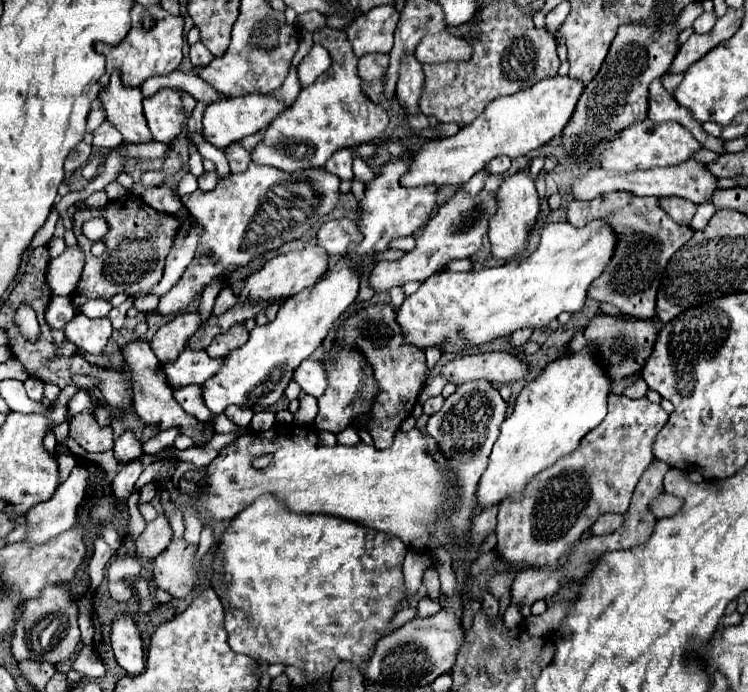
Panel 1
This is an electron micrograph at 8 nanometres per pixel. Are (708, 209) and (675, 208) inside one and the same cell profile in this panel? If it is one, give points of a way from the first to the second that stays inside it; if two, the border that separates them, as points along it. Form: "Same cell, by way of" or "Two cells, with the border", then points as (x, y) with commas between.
Two cells, with the border (690, 227), (690, 224), (692, 223), (692, 220), (694, 219), (697, 210), (697, 205)

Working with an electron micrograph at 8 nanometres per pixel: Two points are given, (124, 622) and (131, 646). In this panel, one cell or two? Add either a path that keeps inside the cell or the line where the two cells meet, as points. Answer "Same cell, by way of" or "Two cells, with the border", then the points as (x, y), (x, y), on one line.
Same cell, by way of (120, 636)

